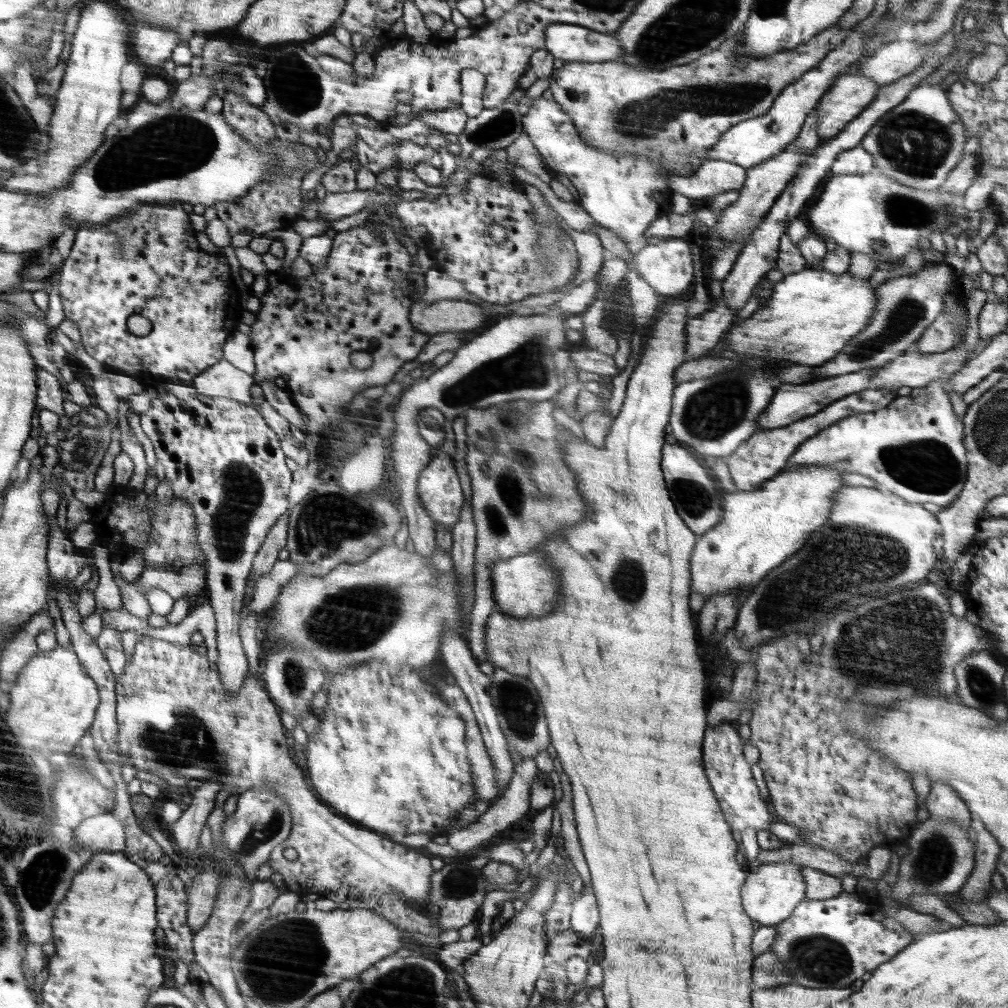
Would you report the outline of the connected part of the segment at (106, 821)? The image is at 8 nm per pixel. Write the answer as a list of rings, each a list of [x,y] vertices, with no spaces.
[[[112,812],[87,818],[69,834],[77,844],[83,844],[96,853],[122,851],[125,847],[123,824]]]

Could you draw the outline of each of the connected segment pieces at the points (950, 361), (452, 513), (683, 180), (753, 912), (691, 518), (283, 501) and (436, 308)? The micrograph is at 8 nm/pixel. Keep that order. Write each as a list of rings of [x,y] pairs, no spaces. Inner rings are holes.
[[[978,282],[974,283],[976,283],[976,290],[972,290],[972,294],[970,294],[969,299],[965,303],[968,324],[965,338],[963,339],[963,345],[950,348],[940,353],[924,353],[909,349],[906,353],[898,356],[898,358],[895,358],[883,367],[880,367],[874,373],[874,376],[869,378],[870,389],[899,389],[901,386],[910,386],[912,389],[922,388],[929,382],[938,379],[938,381],[943,384],[945,390],[949,378],[953,374],[956,374],[956,372],[962,368],[962,365],[968,361],[969,354],[973,351],[974,347],[977,347],[979,341],[978,317],[985,302],[990,298],[990,295],[980,288]]]
[[[437,451],[432,457],[428,462],[428,466],[426,466],[425,470],[422,470],[418,477],[418,497],[420,497],[420,503],[422,503],[427,515],[435,522],[435,528],[436,524],[443,524],[446,528],[452,530],[462,516],[464,492],[462,492],[452,457]]]
[[[706,160],[698,172],[688,177],[667,173],[667,186],[673,191],[695,199],[712,199],[728,190],[739,190],[747,177],[747,169],[726,160]]]
[[[773,862],[752,866],[747,884],[742,890],[743,908],[752,921],[766,926],[778,925],[792,915],[796,906],[805,899],[806,885],[801,868],[802,866],[795,862]]]
[[[665,444],[662,468],[667,490],[675,502],[675,507],[678,508],[678,513],[683,517],[683,521],[696,534],[708,533],[714,529],[723,518],[722,506],[720,506],[722,498],[714,486],[714,480],[708,474],[708,468],[704,468],[702,462],[698,462],[698,456],[683,444]]]
[[[160,393],[139,415],[142,430],[154,446],[156,459],[164,466],[165,480],[170,485],[172,494],[178,496],[178,499],[188,499],[188,503],[192,503],[195,508],[198,523],[197,541],[208,558],[205,580],[208,598],[215,614],[218,671],[227,694],[237,694],[249,672],[248,659],[238,635],[238,623],[241,619],[239,614],[244,605],[246,583],[255,558],[267,534],[279,520],[278,516],[290,507],[290,493],[294,480],[292,468],[286,466],[288,456],[280,446],[279,432],[272,431],[260,410],[260,405],[205,394],[182,400],[171,393],[167,393],[166,396]]]
[[[441,300],[426,304],[411,303],[410,321],[417,331],[427,335],[440,332],[470,331],[484,324],[491,315],[482,313],[479,305],[456,300]]]

